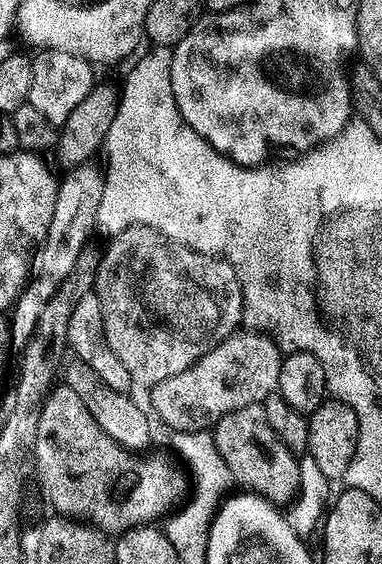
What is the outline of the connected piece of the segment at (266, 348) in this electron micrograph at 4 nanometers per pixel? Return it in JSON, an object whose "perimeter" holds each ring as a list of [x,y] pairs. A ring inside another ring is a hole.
{"perimeter":[[[234,332],[234,333],[230,334],[228,338],[224,338],[221,342],[218,342],[217,346],[215,348],[211,348],[211,352],[207,352],[205,355],[203,355],[202,358],[200,358],[200,360],[198,362],[196,362],[195,364],[191,364],[191,368],[187,368],[186,370],[184,370],[183,372],[179,372],[175,376],[171,376],[167,380],[163,380],[159,384],[155,384],[148,391],[149,402],[151,405],[153,405],[153,410],[154,410],[154,411],[152,410],[152,413],[155,415],[155,418],[156,418],[155,413],[157,413],[158,420],[161,421],[163,425],[169,426],[168,429],[170,431],[182,430],[183,432],[195,432],[196,430],[209,430],[211,427],[213,427],[215,425],[215,423],[217,423],[217,421],[219,421],[219,419],[221,419],[223,416],[227,416],[227,412],[235,412],[235,408],[243,408],[244,406],[256,406],[258,404],[264,403],[265,397],[271,393],[274,393],[274,391],[276,391],[277,381],[279,380],[279,372],[281,371],[281,359],[283,357],[283,351],[282,351],[281,347],[278,346],[277,343],[274,342],[273,339],[270,338],[269,335],[267,335],[267,334],[263,334],[260,332],[244,332],[245,334],[241,334],[241,333],[242,332]]]}

